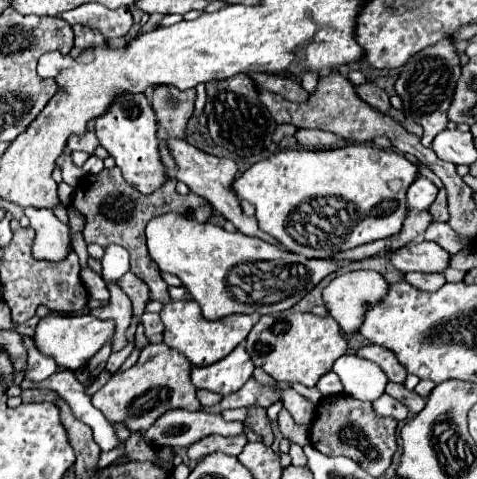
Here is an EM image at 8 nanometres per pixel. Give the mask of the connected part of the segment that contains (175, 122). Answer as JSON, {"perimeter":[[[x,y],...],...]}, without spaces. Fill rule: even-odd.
{"perimeter":[[[153,87],[151,93],[151,105],[155,109],[157,115],[157,125],[161,129],[165,129],[165,133],[173,139],[185,139],[185,131],[187,131],[187,121],[195,111],[195,89],[189,91],[177,91],[177,87]]]}

